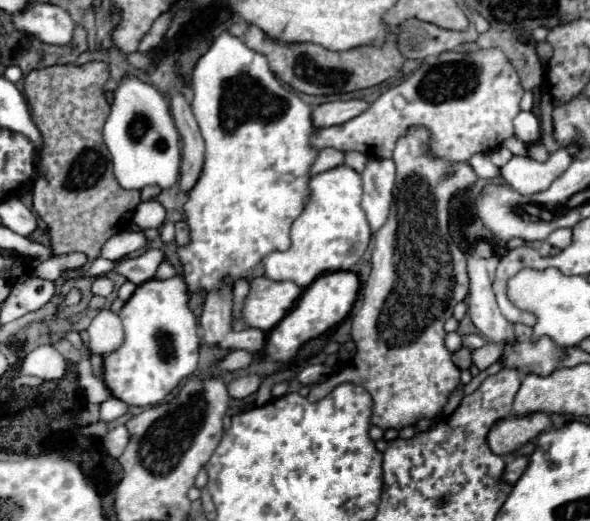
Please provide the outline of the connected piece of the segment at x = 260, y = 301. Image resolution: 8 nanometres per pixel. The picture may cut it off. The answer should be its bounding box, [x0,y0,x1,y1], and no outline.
[241,276,301,332]

